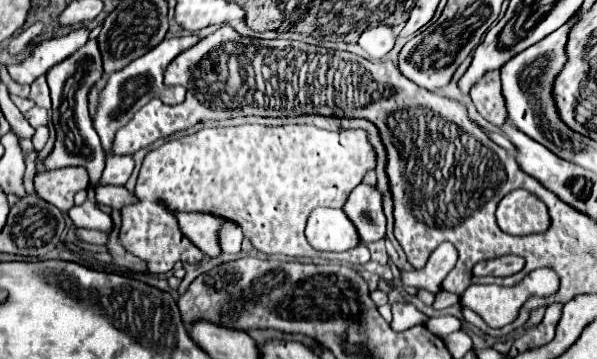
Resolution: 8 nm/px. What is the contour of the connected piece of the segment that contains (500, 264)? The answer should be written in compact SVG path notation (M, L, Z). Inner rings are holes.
M500 256L491 260L482 260L473 268L475 276L490 275L506 277L520 272L524 268L524 258L520 256Z

